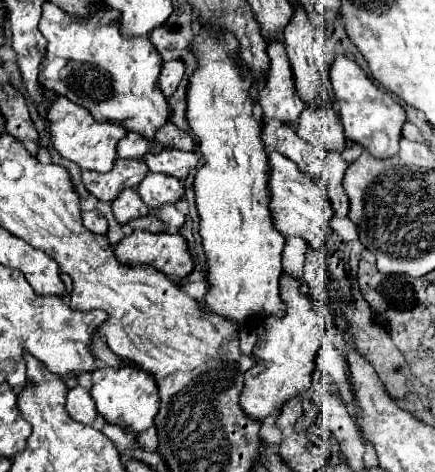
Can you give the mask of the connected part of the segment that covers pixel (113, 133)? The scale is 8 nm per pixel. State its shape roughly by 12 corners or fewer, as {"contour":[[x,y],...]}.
{"contour":[[65,96],[53,102],[53,148],[101,174],[127,134]]}

